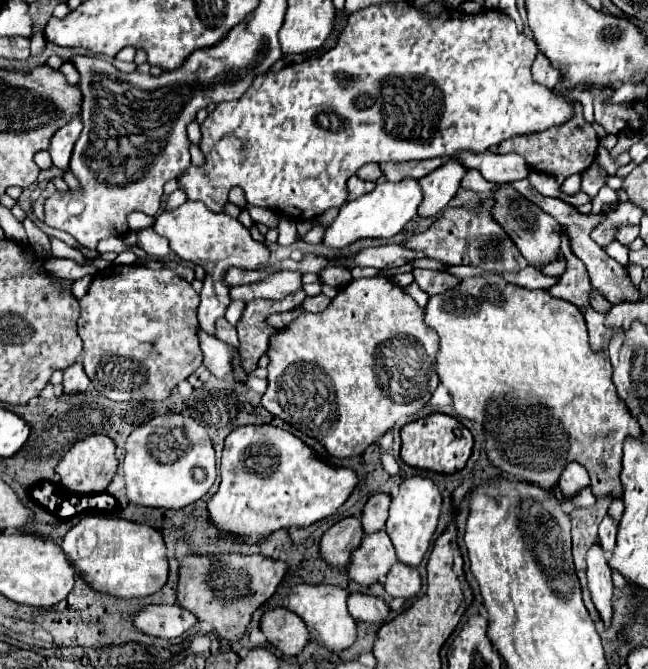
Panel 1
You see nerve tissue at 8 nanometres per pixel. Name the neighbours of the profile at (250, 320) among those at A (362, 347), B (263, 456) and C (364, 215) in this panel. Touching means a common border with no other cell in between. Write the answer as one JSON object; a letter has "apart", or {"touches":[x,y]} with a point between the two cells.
{"A":{"touches":[269,341]},"B":"apart","C":"apart"}

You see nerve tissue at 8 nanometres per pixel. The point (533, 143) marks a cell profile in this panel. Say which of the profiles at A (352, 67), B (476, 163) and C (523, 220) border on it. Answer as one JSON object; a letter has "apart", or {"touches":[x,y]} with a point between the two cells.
{"A":{"touches":[539,131]},"B":{"touches":[518,154]},"C":"apart"}

